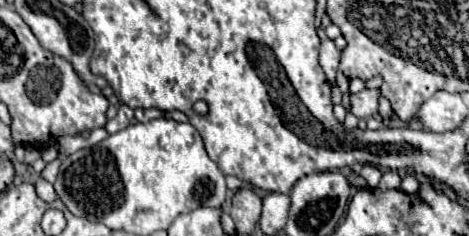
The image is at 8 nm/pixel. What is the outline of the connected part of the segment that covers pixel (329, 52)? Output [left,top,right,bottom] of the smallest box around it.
[319,39,341,83]

